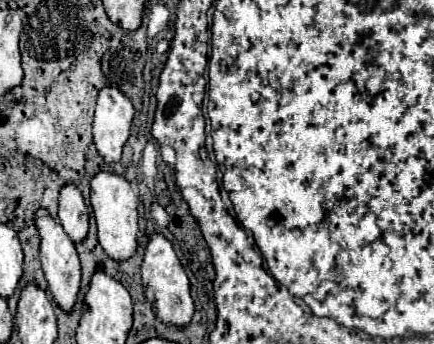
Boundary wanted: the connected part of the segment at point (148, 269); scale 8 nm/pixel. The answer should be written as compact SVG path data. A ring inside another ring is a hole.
M150 235L144 263L142 263L142 285L146 299L152 303L156 317L162 323L170 323L174 327L186 327L194 315L194 301L190 297L190 281L184 273L172 243L164 235Z

